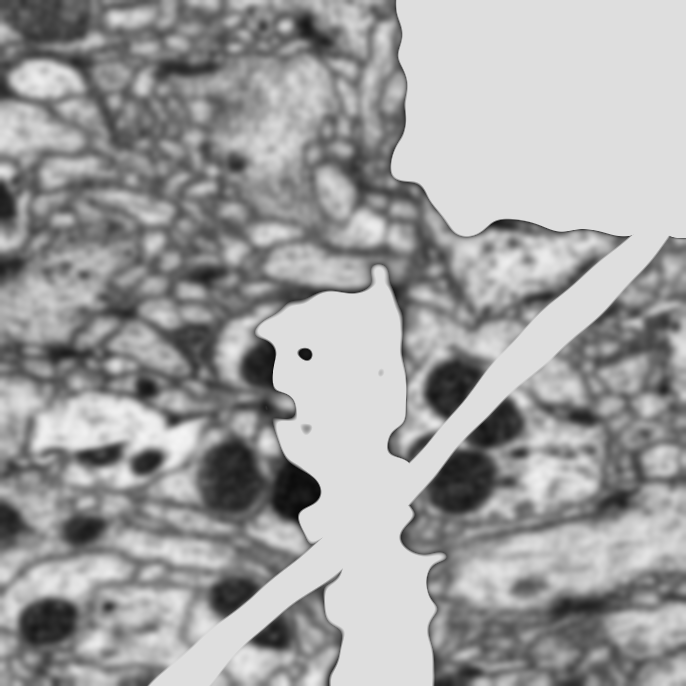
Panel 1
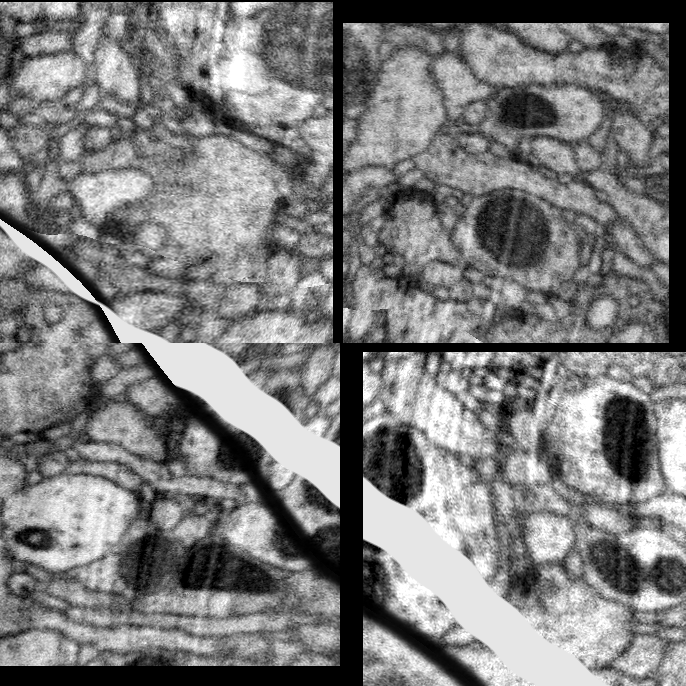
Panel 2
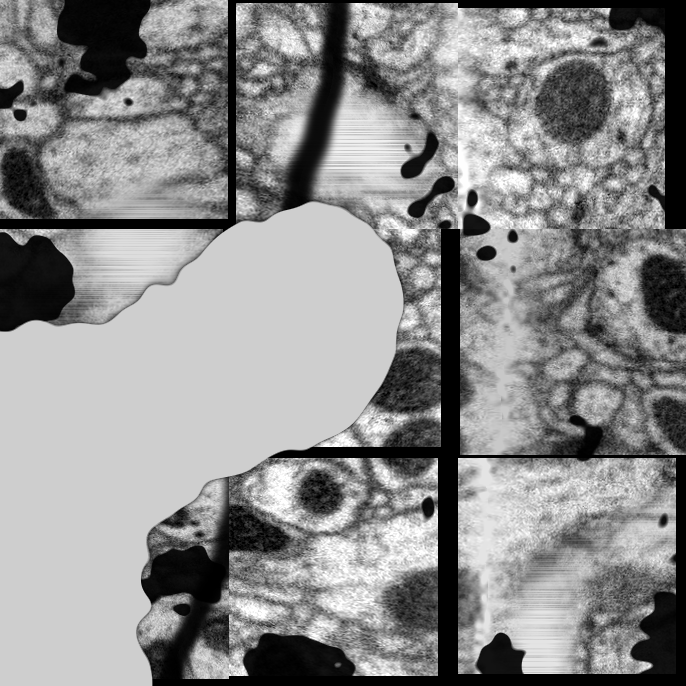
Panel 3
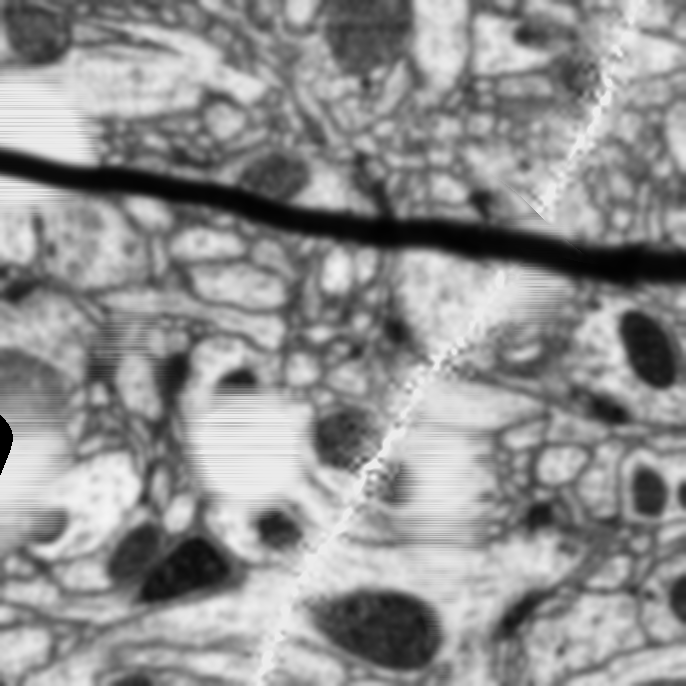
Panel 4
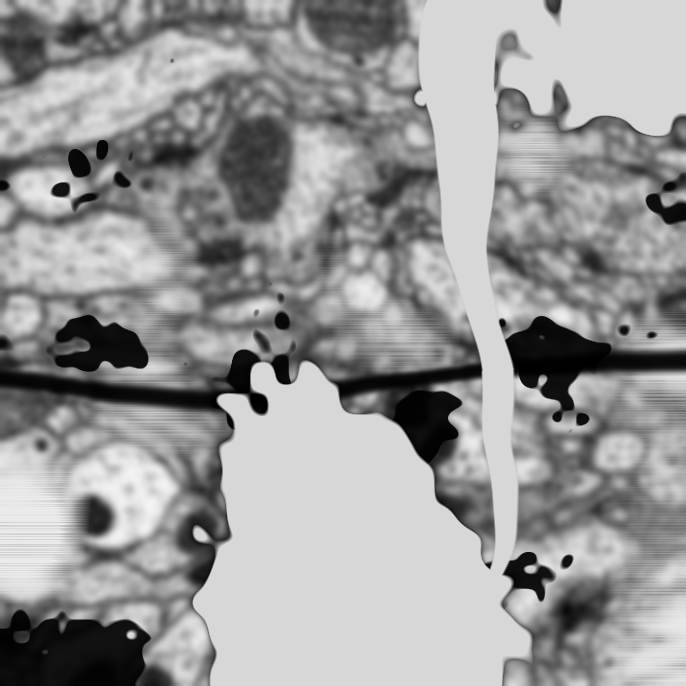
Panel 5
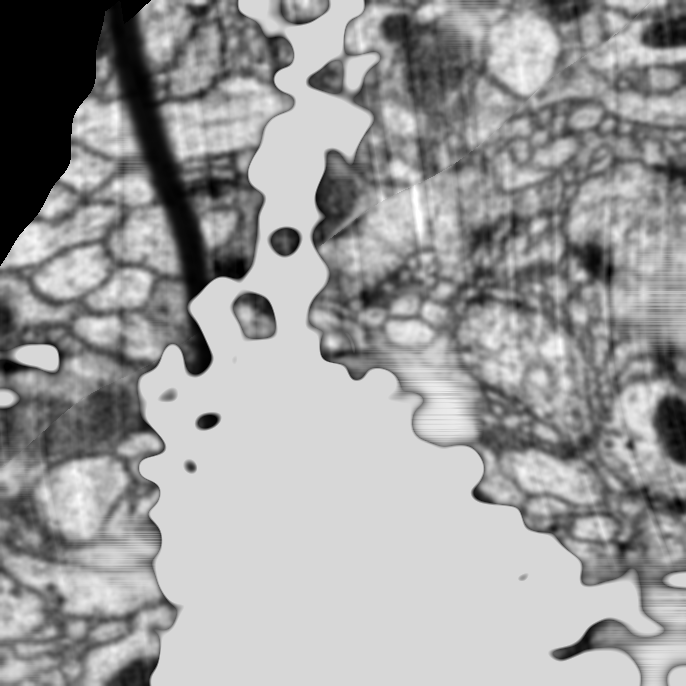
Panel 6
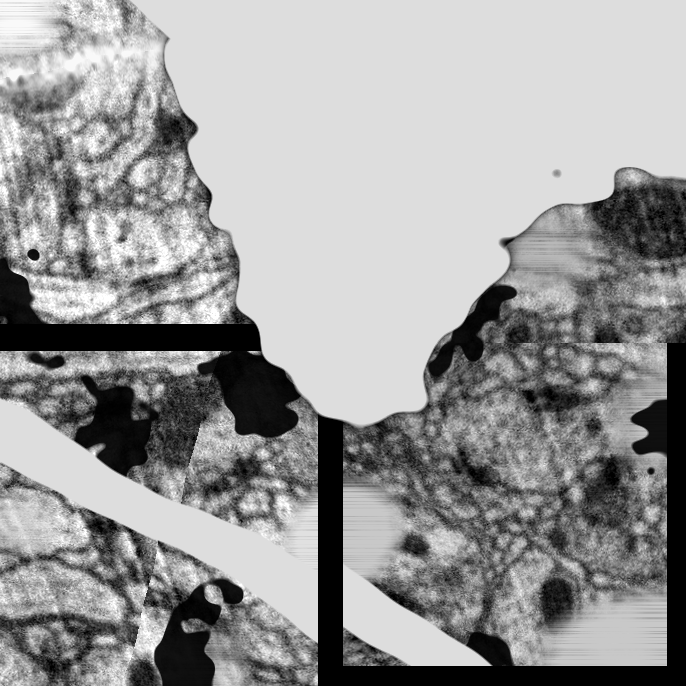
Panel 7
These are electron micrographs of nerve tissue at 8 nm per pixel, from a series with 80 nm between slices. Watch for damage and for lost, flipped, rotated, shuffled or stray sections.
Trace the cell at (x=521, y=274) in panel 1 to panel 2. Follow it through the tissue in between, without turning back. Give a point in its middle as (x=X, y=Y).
(x=435, y=335)

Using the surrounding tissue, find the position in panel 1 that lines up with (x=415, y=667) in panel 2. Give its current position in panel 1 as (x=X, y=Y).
(x=467, y=591)

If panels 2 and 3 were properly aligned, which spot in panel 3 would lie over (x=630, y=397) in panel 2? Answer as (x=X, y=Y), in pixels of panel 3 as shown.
(x=668, y=261)

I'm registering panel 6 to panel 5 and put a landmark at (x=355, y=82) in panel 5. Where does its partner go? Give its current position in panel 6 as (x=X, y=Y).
(x=428, y=150)

